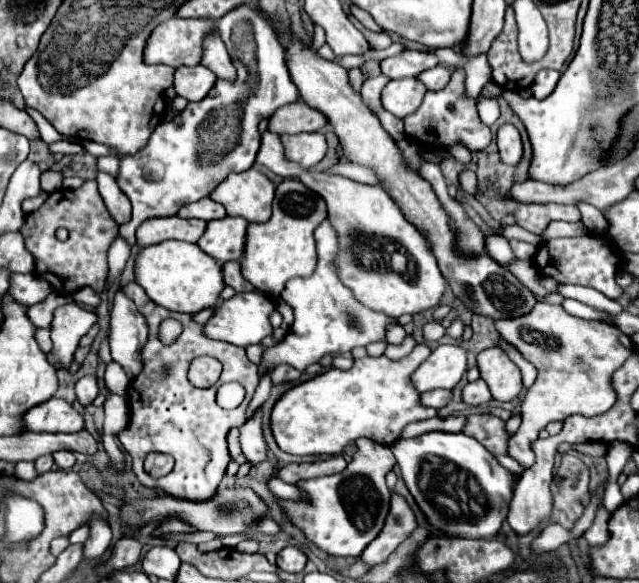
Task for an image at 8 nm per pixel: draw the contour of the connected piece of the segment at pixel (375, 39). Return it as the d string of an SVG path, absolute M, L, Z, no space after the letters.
M350 16L352 22L354 22L355 26L358 26L362 32L364 32L364 36L370 40L370 44L372 44L372 48L376 48L376 50L380 50L380 48L388 48L390 44L392 44L392 38L390 38L390 34L388 32L380 32L380 34L374 34L374 32L370 32L370 30L366 30L354 16Z

